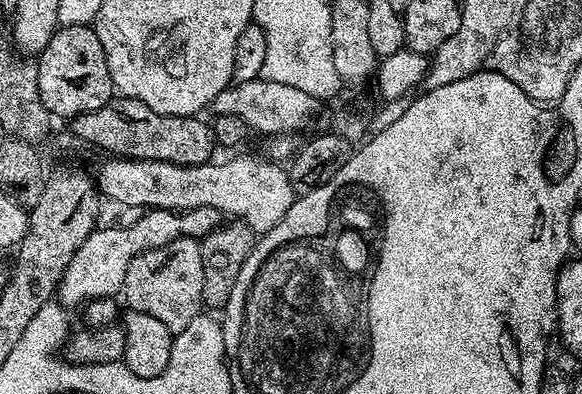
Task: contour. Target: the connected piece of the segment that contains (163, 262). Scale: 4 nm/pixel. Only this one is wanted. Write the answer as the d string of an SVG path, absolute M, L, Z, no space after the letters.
M192 236L178 237L174 242L142 252L132 259L126 269L122 300L131 311L158 318L173 334L186 330L196 316L201 315L202 270L204 255L200 240Z

